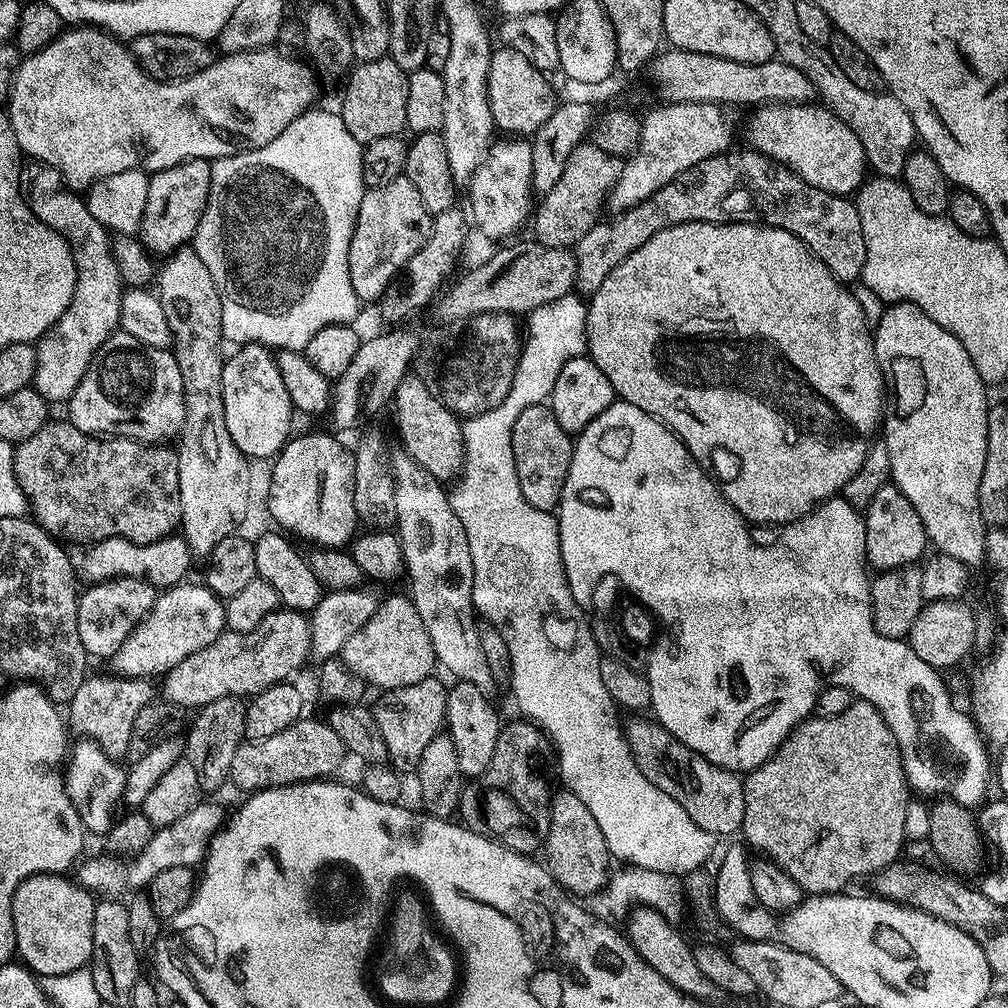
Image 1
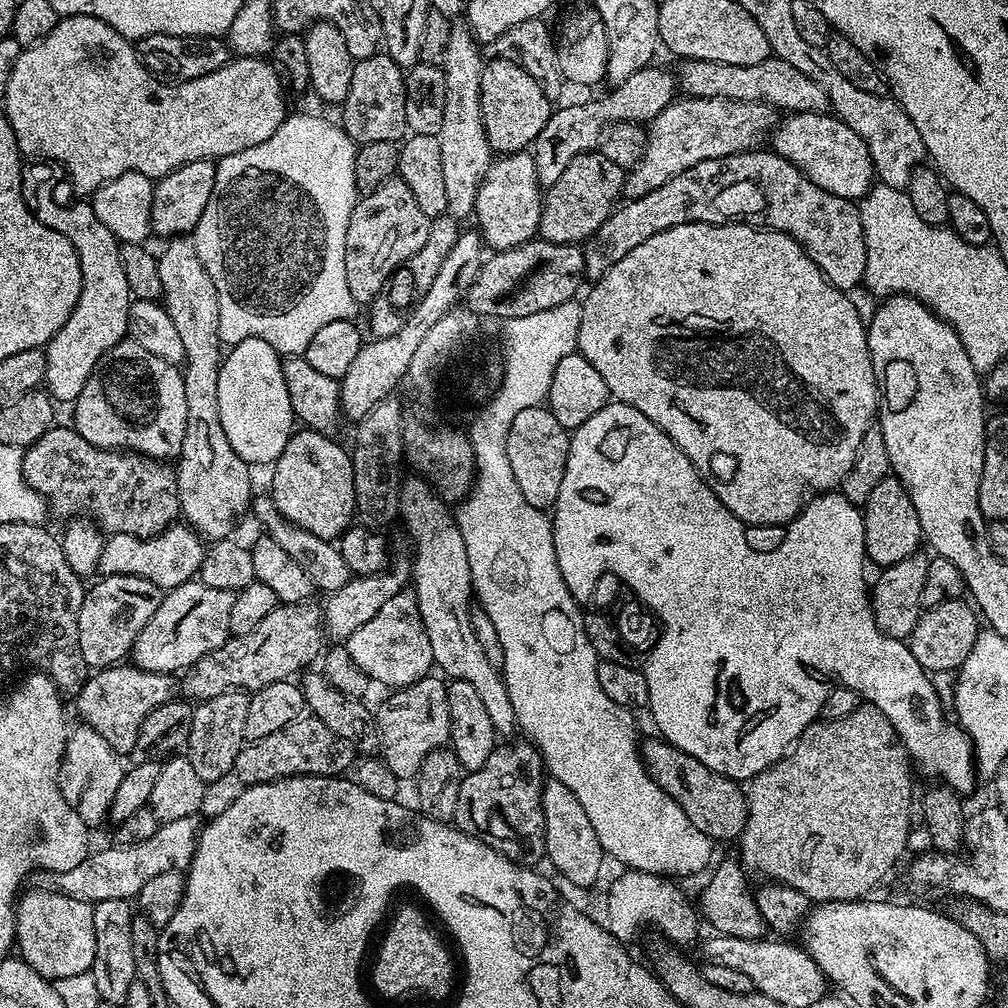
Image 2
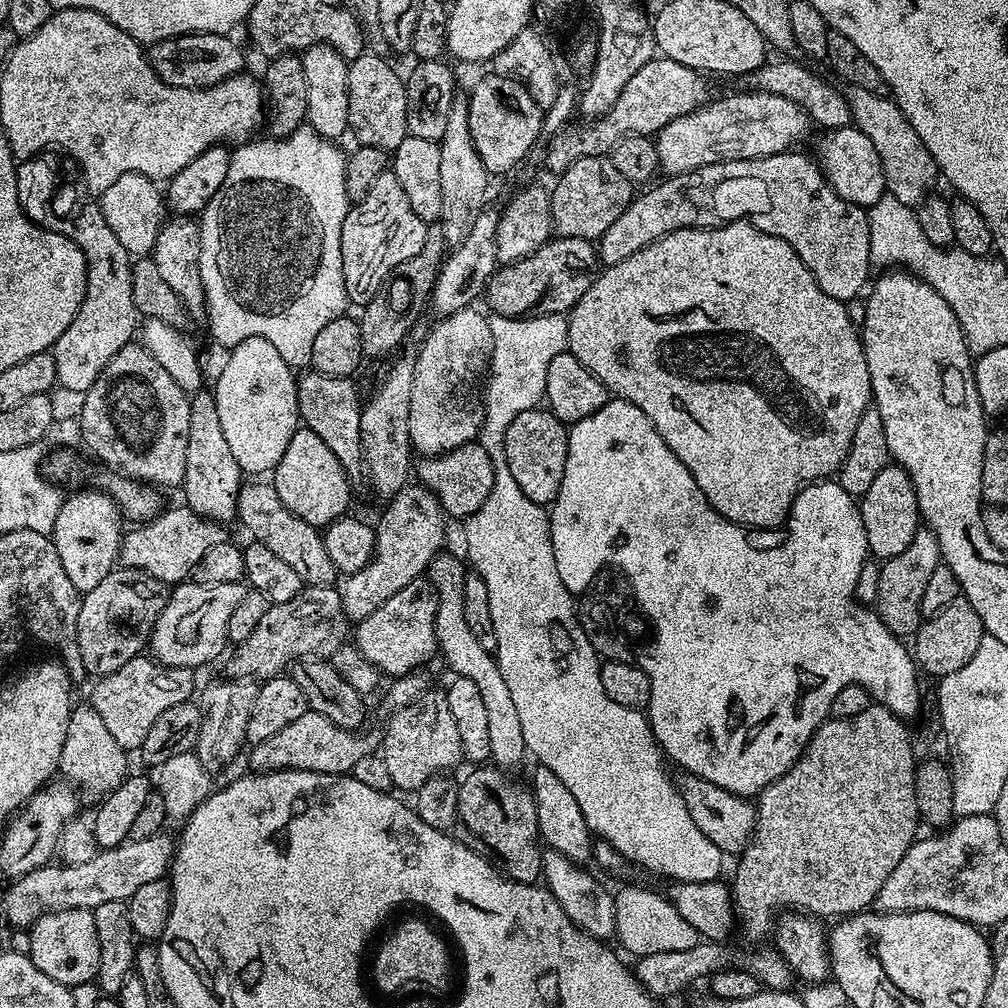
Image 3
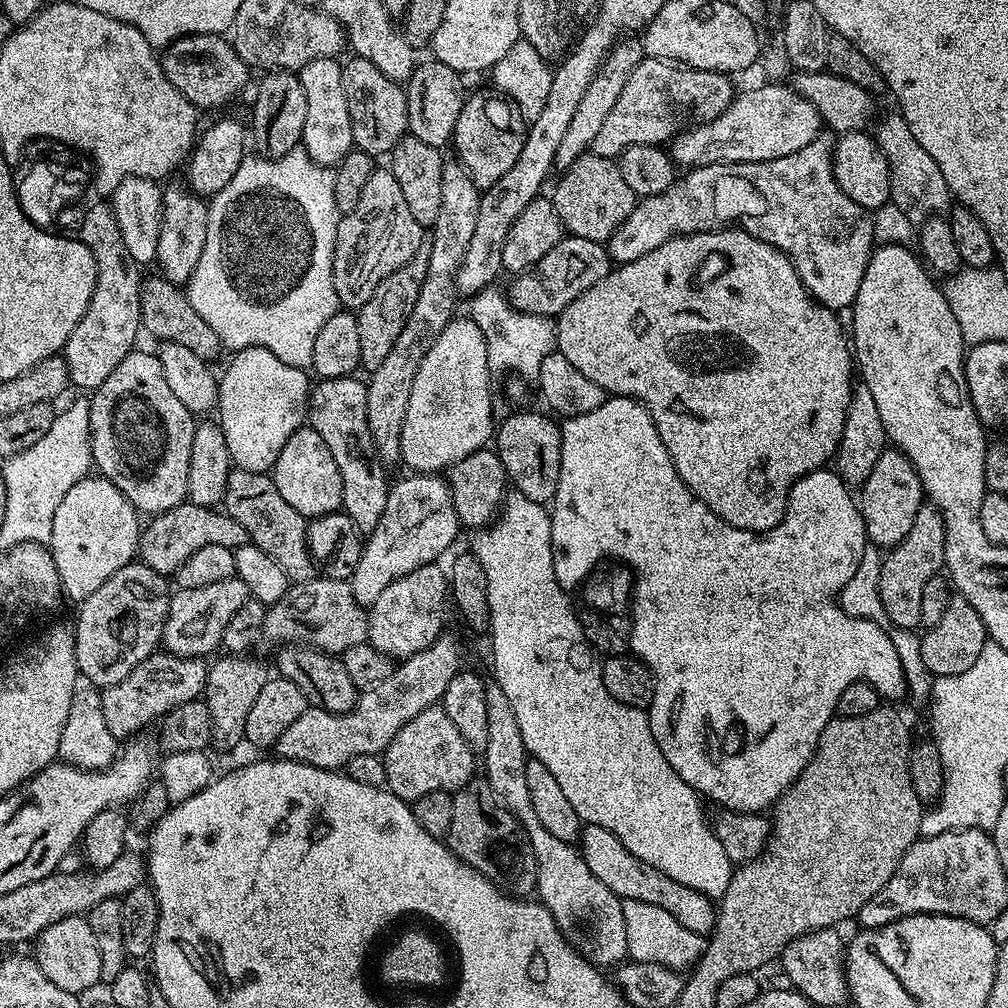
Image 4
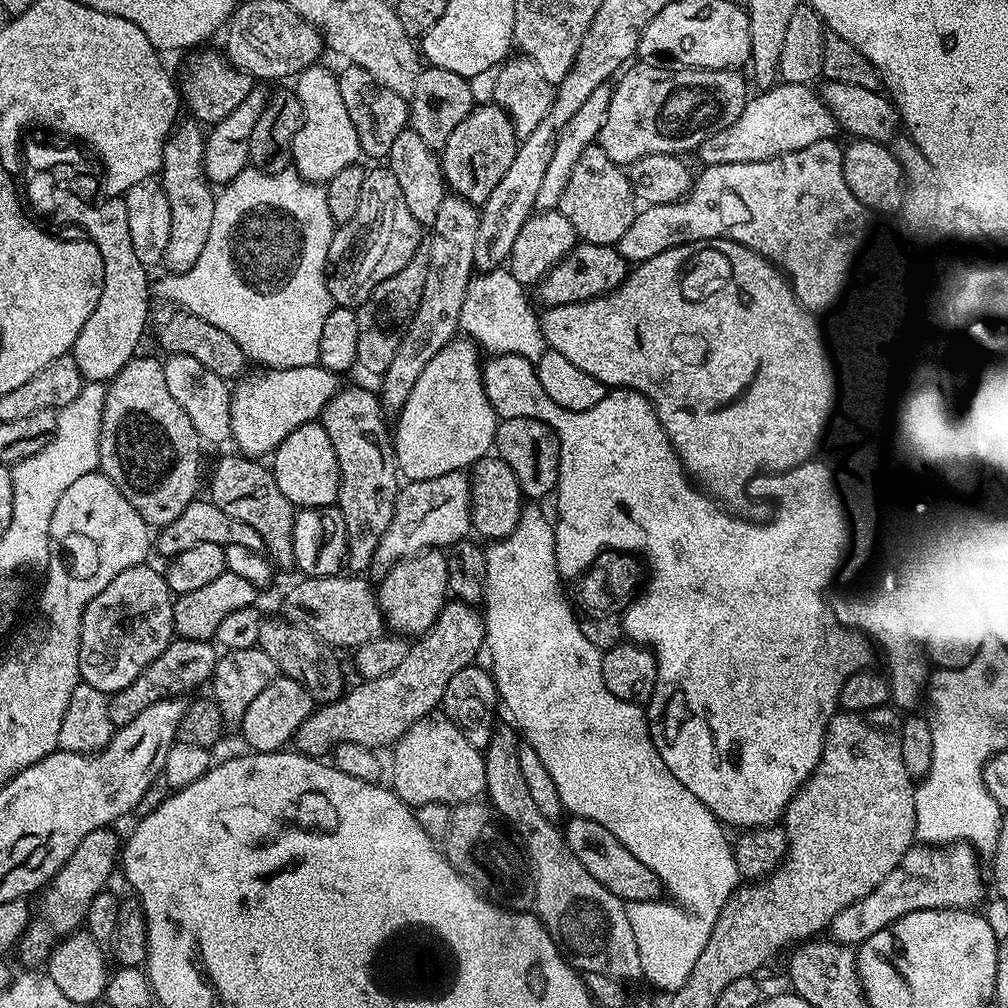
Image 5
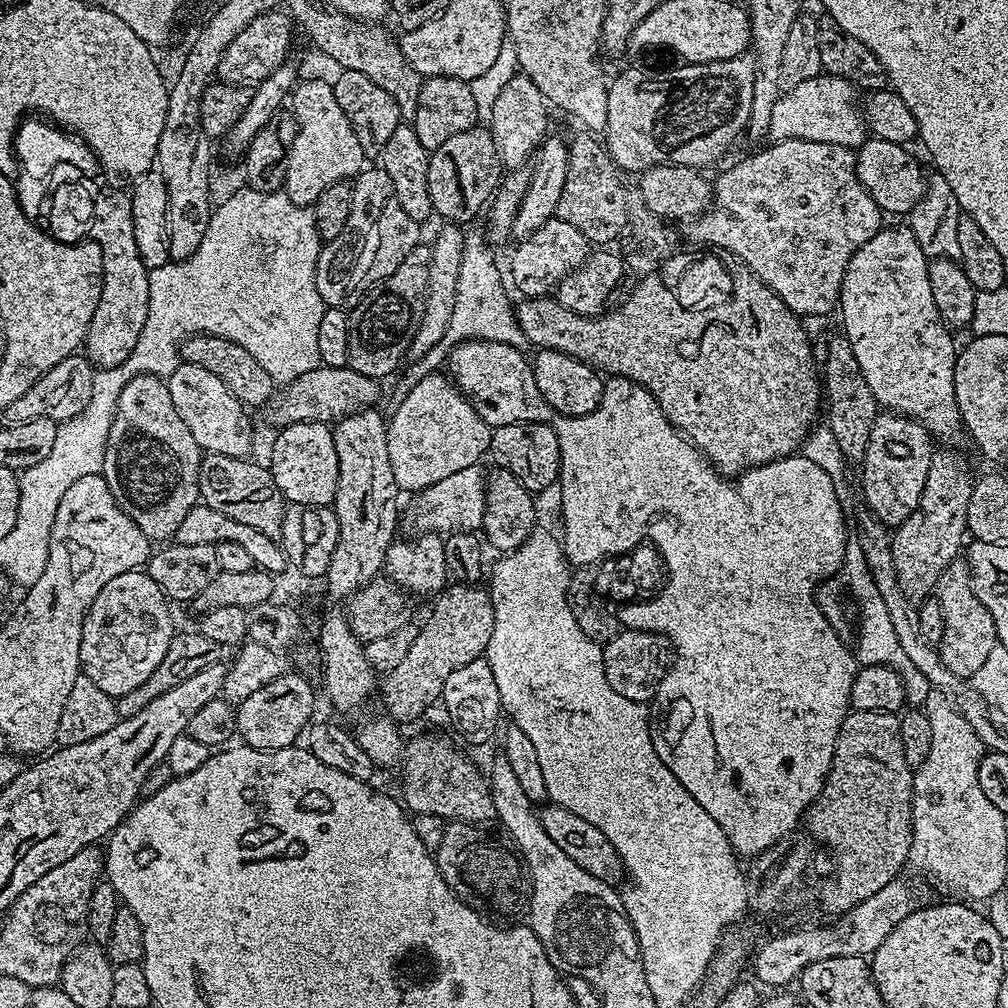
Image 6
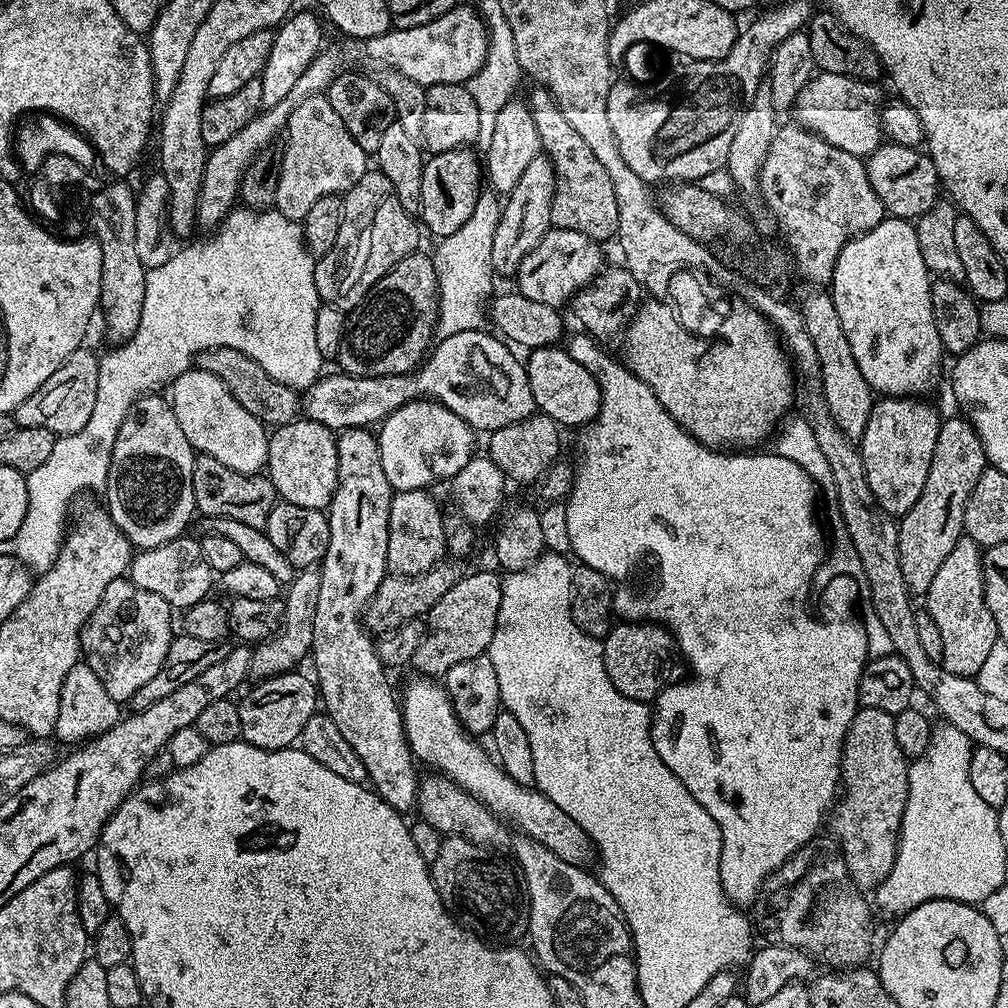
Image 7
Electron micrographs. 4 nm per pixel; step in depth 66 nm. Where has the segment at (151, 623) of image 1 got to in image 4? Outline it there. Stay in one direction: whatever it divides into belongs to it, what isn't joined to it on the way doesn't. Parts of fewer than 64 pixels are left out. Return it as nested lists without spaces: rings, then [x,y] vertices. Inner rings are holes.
[[[235,575],[226,582],[214,582],[214,586],[173,591],[168,601],[168,620],[164,624],[163,647],[176,656],[207,657],[207,652],[221,647],[220,639],[230,618],[234,618],[234,613],[242,607],[242,602],[249,599],[246,582],[242,582]]]

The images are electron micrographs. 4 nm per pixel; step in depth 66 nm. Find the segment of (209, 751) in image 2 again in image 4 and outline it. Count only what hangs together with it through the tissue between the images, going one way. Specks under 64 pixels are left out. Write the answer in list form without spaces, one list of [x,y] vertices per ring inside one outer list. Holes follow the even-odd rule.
[[[224,654],[221,660],[211,661],[206,674],[206,686],[202,697],[204,705],[210,710],[210,726],[212,727],[212,744],[220,748],[232,748],[244,740],[246,730],[246,714],[250,714],[250,706],[254,706],[254,698],[262,694],[262,686],[270,678],[256,660],[248,660],[244,654]]]

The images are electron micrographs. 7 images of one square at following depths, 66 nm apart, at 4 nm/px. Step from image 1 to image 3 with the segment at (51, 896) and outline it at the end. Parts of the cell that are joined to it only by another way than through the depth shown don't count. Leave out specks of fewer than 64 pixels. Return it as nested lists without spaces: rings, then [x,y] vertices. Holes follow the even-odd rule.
[[[90,908],[58,910],[39,916],[27,929],[26,954],[54,982],[75,986],[91,984],[98,974],[98,930],[94,930],[94,914]]]

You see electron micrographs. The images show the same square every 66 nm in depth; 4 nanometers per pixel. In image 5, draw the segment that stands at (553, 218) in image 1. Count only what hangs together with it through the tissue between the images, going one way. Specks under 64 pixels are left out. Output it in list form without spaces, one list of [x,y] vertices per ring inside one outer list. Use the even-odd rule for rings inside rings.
[[[594,143],[586,150],[582,150],[582,158],[574,166],[570,174],[570,182],[566,182],[566,190],[562,190],[559,212],[564,215],[574,226],[577,237],[585,244],[610,244],[615,245],[626,234],[630,222],[634,222],[638,211],[638,201],[634,190],[628,181],[627,171],[621,165],[610,162],[606,158],[606,150],[602,150],[599,143]]]

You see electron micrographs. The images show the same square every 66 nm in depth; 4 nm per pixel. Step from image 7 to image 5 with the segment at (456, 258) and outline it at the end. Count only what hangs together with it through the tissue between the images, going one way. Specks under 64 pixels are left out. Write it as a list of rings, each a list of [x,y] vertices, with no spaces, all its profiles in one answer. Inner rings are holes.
[[[498,267],[493,272],[480,272],[473,275],[472,281],[466,290],[466,302],[462,302],[462,314],[460,315],[460,332],[465,337],[471,338],[485,353],[505,356],[514,354],[530,361],[537,361],[546,351],[544,335],[540,330],[540,320],[537,313],[532,313],[528,300],[524,297],[525,285],[514,279],[512,273],[503,267]]]

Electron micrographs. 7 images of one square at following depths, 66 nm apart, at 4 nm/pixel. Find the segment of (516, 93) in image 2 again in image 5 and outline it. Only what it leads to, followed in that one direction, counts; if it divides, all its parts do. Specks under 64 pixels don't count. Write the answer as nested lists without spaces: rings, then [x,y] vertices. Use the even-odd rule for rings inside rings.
[[[495,102],[477,103],[458,127],[446,138],[446,146],[439,149],[440,169],[444,172],[445,185],[477,206],[490,198],[502,174],[506,174],[518,147],[518,137],[512,119]]]

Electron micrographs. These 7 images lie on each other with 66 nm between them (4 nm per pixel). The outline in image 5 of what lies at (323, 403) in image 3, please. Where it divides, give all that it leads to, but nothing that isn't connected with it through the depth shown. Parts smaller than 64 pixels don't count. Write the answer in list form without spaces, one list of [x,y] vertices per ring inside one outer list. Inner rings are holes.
[[[341,387],[336,396],[330,398],[330,402],[318,417],[319,423],[324,425],[326,434],[330,434],[330,443],[334,445],[334,454],[338,458],[338,466],[340,467],[338,507],[348,531],[346,564],[356,574],[367,573],[367,568],[373,567],[378,542],[382,538],[382,534],[386,534],[386,526],[390,526],[390,518],[394,514],[394,506],[396,505],[398,469],[396,467],[394,440],[390,435],[389,427],[387,430],[384,426],[385,416],[386,414],[380,406],[379,395],[373,389],[371,392],[368,388]]]

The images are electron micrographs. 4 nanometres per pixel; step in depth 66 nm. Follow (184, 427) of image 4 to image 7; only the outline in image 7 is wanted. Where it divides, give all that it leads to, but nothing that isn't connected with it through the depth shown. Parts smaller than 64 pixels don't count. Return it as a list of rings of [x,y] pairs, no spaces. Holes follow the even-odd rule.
[[[160,394],[139,396],[130,406],[126,418],[122,422],[122,430],[118,430],[118,438],[114,442],[114,454],[110,458],[108,471],[108,517],[116,523],[118,530],[126,534],[133,549],[157,548],[174,538],[185,535],[189,531],[188,523],[197,515],[194,502],[194,462],[197,451],[190,446],[186,434],[182,434],[182,426],[178,426],[178,418],[174,418],[174,410],[167,399]]]

